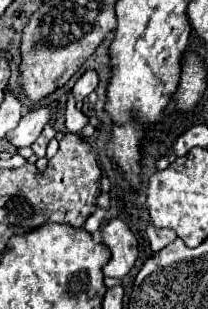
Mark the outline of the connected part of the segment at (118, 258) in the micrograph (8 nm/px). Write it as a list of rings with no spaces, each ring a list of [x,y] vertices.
[[[112,218],[102,228],[102,244],[112,252],[112,258],[102,268],[104,276],[112,278],[126,276],[138,258],[138,240],[130,232],[126,222],[120,218]]]

